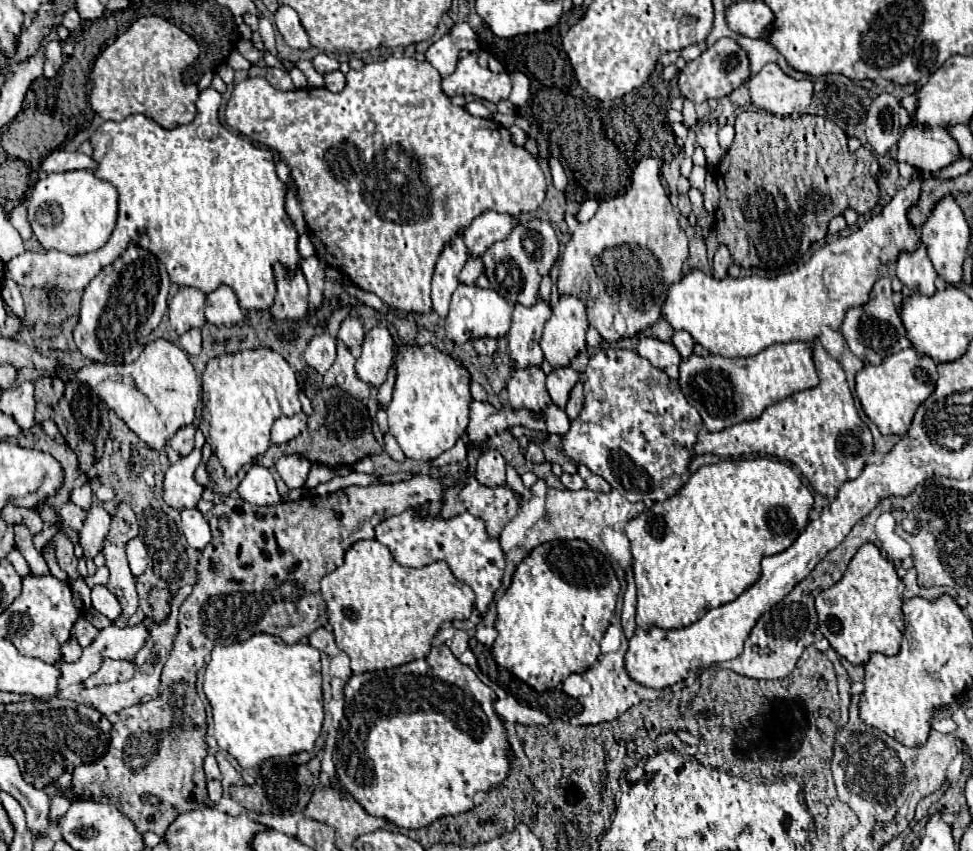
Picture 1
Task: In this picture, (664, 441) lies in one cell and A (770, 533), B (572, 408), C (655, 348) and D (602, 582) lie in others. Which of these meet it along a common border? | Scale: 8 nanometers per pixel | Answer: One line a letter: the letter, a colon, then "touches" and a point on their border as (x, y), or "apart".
A: touches (671, 496)
B: touches (582, 401)
C: touches (655, 366)
D: apart

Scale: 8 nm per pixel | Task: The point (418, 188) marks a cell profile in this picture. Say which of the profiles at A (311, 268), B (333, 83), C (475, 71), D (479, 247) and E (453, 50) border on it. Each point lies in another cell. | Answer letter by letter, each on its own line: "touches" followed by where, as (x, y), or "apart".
A: touches (320, 259)
B: touches (341, 90)
C: touches (443, 90)
D: touches (487, 210)
E: touches (433, 67)

